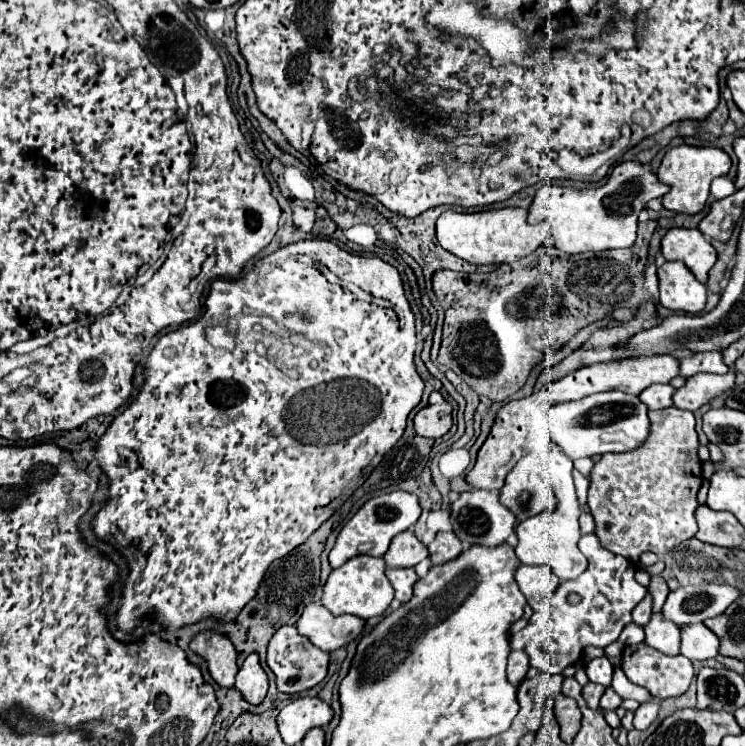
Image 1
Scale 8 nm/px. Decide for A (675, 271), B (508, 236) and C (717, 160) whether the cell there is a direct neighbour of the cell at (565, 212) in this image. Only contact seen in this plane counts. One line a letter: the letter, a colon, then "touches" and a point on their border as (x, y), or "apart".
A: apart
B: touches (539, 222)
C: touches (663, 182)

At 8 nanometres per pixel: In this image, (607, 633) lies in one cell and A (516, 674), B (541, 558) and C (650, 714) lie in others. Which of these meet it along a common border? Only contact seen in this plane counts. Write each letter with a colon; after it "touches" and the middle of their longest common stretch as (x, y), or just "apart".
A: touches (528, 657)
B: touches (584, 556)
C: apart

